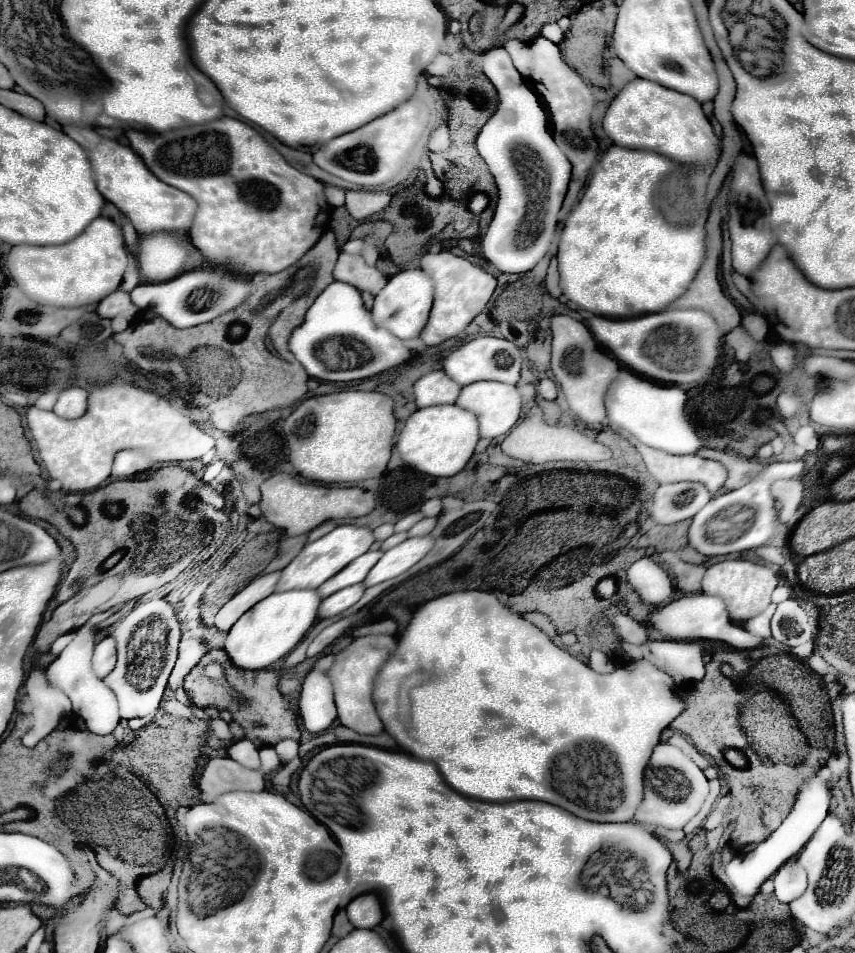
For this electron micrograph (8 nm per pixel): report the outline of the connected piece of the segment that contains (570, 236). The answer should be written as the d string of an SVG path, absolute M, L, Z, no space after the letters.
M617 145L607 149L595 165L595 171L585 183L581 201L571 209L563 223L557 247L561 291L581 311L615 319L657 313L681 297L697 275L701 261L705 259L705 231L673 229L673 225L661 221L661 217L657 217L657 209L653 209L655 185L667 169L669 159L659 153Z

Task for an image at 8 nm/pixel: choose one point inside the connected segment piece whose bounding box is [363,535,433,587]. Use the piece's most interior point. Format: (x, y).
(395, 561)

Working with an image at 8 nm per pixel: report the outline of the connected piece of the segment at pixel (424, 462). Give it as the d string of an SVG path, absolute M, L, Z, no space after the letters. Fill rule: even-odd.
M435 405L417 409L413 415L409 415L397 437L395 449L399 451L401 459L419 473L431 477L453 477L467 465L477 441L477 417L473 413L459 409L457 405Z

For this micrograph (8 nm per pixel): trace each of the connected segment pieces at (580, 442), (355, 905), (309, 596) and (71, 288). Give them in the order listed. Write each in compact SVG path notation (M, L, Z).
M535 405L529 413L517 423L511 433L503 439L501 451L513 459L521 459L523 463L549 463L549 461L607 461L611 459L611 449L601 445L599 441L587 437L585 433L563 427L563 425L547 425L541 417L541 409Z
M365 893L365 895L359 895L357 899L353 899L347 907L347 917L351 921L353 927L361 927L361 929L373 929L381 923L383 919L383 909L381 909L381 903L379 899L373 895L373 893Z
M303 589L303 591L271 593L237 619L237 623L231 627L227 635L223 649L239 669L251 669L251 671L267 669L269 665L291 653L293 647L303 639L303 635L315 623L319 603L321 597L317 591Z
M97 217L85 233L63 245L11 247L7 267L17 287L29 299L53 307L83 307L99 303L119 287L127 267L127 249L119 225L107 217Z

